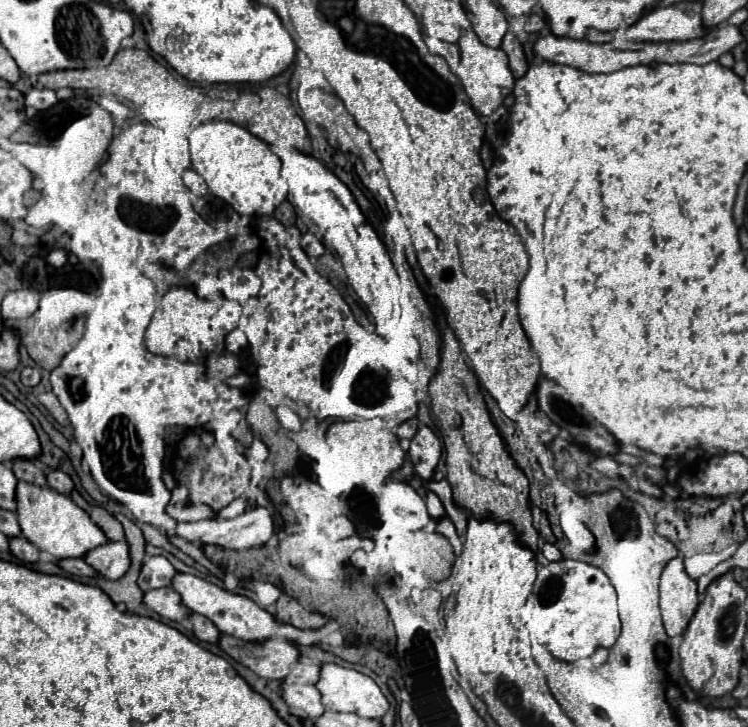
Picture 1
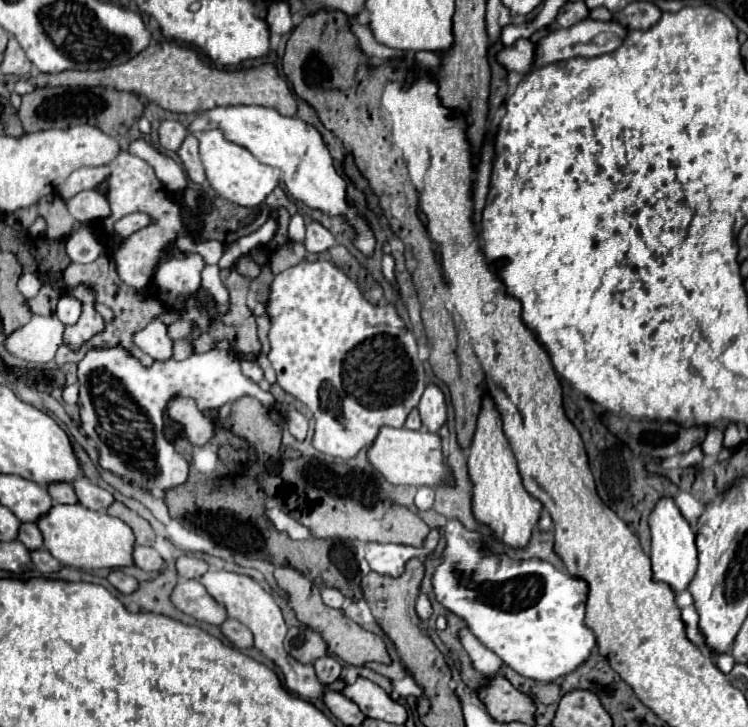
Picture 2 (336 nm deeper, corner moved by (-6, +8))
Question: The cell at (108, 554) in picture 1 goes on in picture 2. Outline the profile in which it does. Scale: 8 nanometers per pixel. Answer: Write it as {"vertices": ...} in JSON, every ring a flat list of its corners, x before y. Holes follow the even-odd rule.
{"vertices":[[135,547,133,559,135,565,143,571,161,571,165,567,163,557,153,547]]}

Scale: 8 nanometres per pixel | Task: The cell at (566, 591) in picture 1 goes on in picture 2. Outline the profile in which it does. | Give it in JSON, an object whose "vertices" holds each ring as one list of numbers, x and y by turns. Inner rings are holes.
{"vertices":[[449,519,445,527,445,549,441,563,433,573,433,593,437,601,453,615,463,619,469,631,493,653,501,657,505,665,523,677,533,681,553,681,575,671,595,647,595,635,585,625,585,599,587,583,571,577,565,571,555,569,543,559,513,561,507,555,493,555,481,549,481,533,467,529,461,521]]}

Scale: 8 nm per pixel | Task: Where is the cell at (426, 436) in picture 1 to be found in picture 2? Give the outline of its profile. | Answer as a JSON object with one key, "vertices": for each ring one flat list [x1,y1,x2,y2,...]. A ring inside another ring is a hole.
{"vertices":[[427,385,421,401,417,405,419,413,421,413,421,421,429,431,439,431,439,427,445,423,447,419,447,405,445,405,445,397,443,391,437,385]]}

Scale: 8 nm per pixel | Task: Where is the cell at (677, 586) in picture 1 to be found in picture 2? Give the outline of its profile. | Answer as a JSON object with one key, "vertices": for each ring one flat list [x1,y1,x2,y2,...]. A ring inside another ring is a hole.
{"vertices":[[661,497,657,501,655,509,649,515,649,531,651,531,649,557,653,561,655,581,663,581,663,583,671,585,673,591,685,591,689,581,693,579,695,567,697,567,695,533,671,497]]}

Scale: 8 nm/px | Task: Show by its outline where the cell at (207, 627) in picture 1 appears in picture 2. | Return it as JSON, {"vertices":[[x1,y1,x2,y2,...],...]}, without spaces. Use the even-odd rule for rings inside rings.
{"vertices":[[227,619,221,625,221,631,237,649,253,647,253,633,243,623,239,623,237,619]]}

